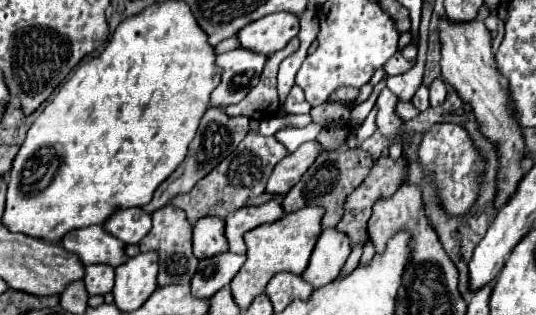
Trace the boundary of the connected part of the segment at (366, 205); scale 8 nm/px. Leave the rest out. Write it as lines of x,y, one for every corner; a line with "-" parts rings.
381,156
379,160
375,160
375,164
373,164
369,176
363,180
363,184
357,186
357,188
347,196
347,200
345,200
345,204
343,204
343,218
339,220
339,224
337,224
335,228
337,228
339,232
343,232
345,236
349,236
351,246
357,246
357,244
365,246
365,244
367,244
367,240
369,240
369,236
367,236
367,220
369,220
369,216
371,216
371,208
373,208
373,204
375,204
379,198
387,198
387,196
391,196
391,194
397,192
397,188
399,188
399,178
403,176
403,164
405,164
403,158
393,160
393,158
383,158
383,156

